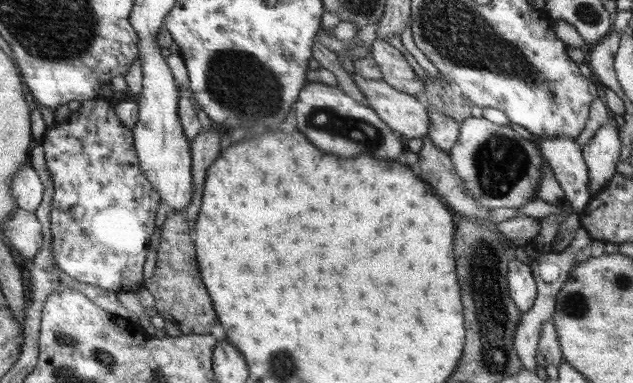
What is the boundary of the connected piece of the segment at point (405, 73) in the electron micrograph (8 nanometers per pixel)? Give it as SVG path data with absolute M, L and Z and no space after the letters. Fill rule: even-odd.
M376 39L371 46L370 57L375 59L381 80L392 84L399 91L408 92L414 96L421 96L423 91L423 81L415 74L409 65L405 55L397 48L390 45L388 41Z

